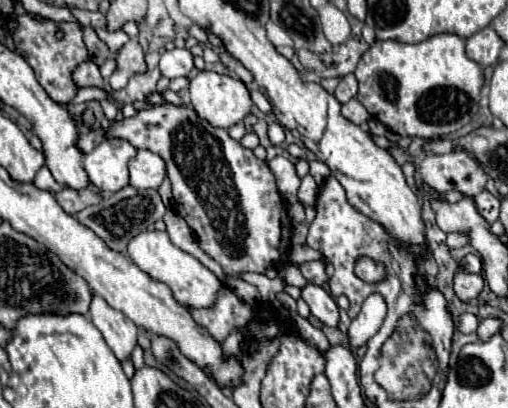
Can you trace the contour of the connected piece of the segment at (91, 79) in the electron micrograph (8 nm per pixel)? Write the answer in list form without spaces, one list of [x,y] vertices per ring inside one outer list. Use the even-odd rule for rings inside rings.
[[[86,60],[82,62],[76,70],[74,70],[74,82],[78,88],[86,88],[86,86],[96,86],[100,90],[104,90],[108,96],[112,94],[112,88],[110,84],[100,76],[98,72],[98,66],[92,62],[92,60]]]

